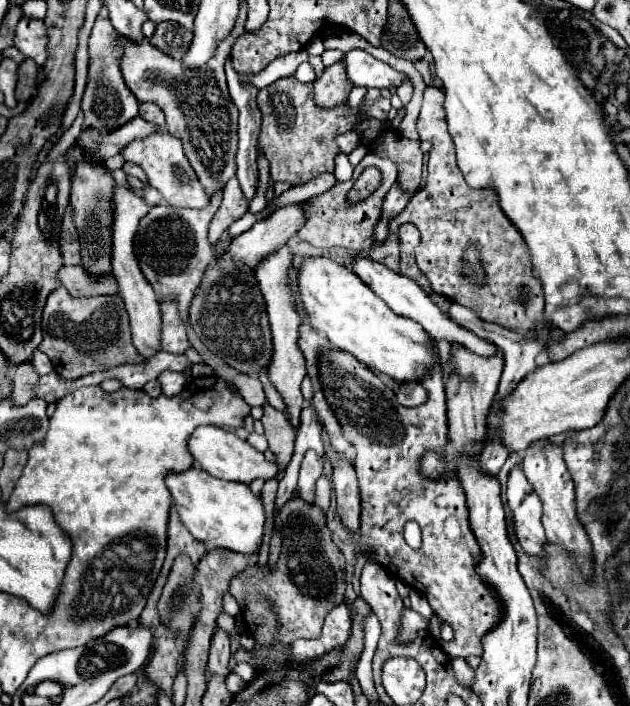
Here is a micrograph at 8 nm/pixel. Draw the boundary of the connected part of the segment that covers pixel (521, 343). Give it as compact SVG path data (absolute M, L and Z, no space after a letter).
M451 304L451 316L457 320L457 324L465 324L471 332L475 332L477 336L481 336L481 338L487 338L489 342L493 342L493 344L497 344L501 350L503 350L503 356L505 356L505 368L503 368L503 376L501 376L501 382L499 382L499 392L497 392L497 396L499 398L503 398L503 396L507 396L513 388L515 388L515 384L521 380L521 378L525 378L529 372L533 372L535 370L535 356L539 354L539 340L545 340L547 336L549 336L549 332L547 332L547 326L541 326L541 330L537 330L537 334L517 334L517 332L513 332L513 330L509 330L509 328L501 328L499 324L493 324L493 322L481 322L477 316L475 316L475 312L473 310L469 310L469 308L465 308L465 306L459 306L459 304Z

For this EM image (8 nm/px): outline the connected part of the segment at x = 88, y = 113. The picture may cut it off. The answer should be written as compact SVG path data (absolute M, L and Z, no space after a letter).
M101 8L95 20L93 32L89 36L89 82L83 94L83 102L81 102L81 108L85 112L83 128L95 126L97 130L113 130L129 122L133 116L137 116L139 102L123 82L123 76L119 70L119 56L121 56L121 50L115 44L115 32L109 22L107 8Z

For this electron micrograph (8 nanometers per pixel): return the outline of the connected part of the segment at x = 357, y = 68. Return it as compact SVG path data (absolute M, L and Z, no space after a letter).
M355 48L343 54L341 62L345 64L347 78L353 86L363 88L389 88L399 86L405 78L403 72L397 72L389 64L373 58L369 52Z

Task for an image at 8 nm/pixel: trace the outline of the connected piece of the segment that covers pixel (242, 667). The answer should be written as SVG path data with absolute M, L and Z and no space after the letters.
M245 662L237 664L232 673L240 675L246 683L251 682L257 675L257 671Z

